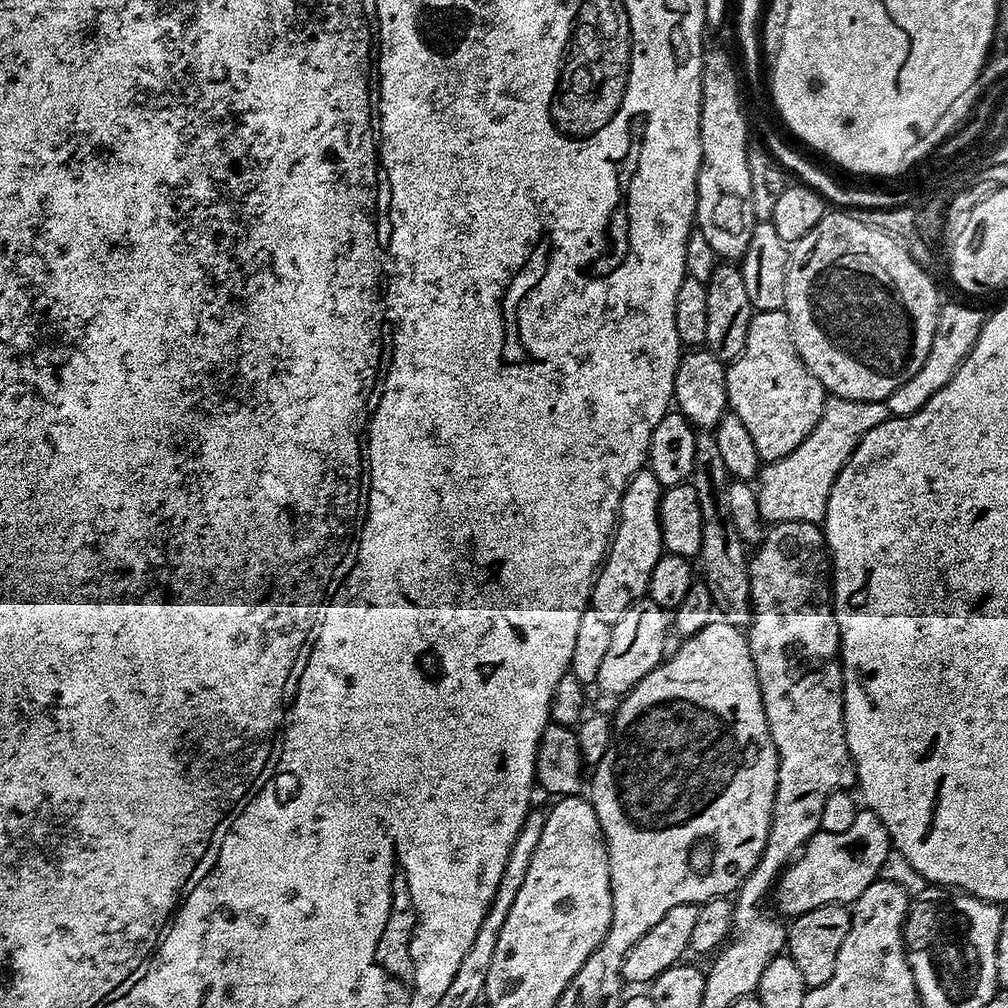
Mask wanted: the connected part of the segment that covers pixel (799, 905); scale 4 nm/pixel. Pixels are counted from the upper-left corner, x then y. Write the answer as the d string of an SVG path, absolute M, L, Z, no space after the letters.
M867 810L857 811L854 826L850 826L850 830L842 830L842 834L815 832L792 863L780 873L780 879L774 885L775 911L781 917L795 918L810 910L818 910L818 906L855 904L862 890L879 877L882 862L886 862L889 851L886 826Z

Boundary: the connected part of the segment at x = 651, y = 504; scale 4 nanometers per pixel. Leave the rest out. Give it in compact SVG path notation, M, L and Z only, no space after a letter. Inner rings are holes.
M645 466L633 474L620 499L620 510L616 518L604 563L600 565L592 582L590 607L598 610L606 622L612 625L630 610L637 600L647 597L650 574L658 566L658 558L665 555L660 529L660 494L662 485L654 478L652 469Z

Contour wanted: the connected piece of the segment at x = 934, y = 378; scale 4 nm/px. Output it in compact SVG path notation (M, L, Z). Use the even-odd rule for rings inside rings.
M945 303L941 307L934 330L934 342L930 342L930 354L926 354L922 370L918 370L914 378L902 382L902 386L898 386L898 390L894 390L894 394L888 396L886 403L889 417L914 414L922 406L926 406L926 402L934 398L934 394L938 394L938 390L942 390L942 386L946 386L950 378L954 378L958 366L968 357L974 342L980 340L980 331L985 319L985 313L980 313L968 304Z

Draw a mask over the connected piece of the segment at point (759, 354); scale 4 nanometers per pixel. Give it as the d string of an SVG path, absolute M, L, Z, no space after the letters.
M783 310L753 315L746 346L742 354L727 365L724 377L728 407L742 418L742 426L746 426L761 461L781 460L792 450L798 450L810 430L818 426L818 418L822 418L824 387L802 362L794 346L788 313Z

